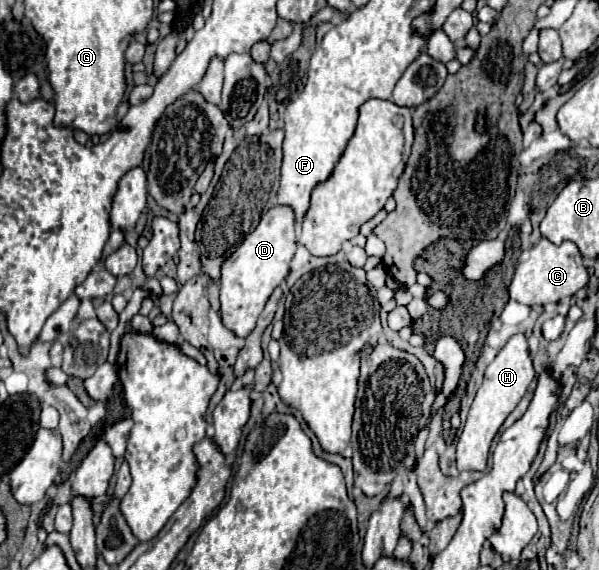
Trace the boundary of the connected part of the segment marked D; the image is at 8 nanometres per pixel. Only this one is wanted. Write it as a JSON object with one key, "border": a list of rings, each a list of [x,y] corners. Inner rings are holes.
{"border":[[[276,205],[268,209],[258,227],[240,243],[240,247],[222,263],[220,275],[220,317],[226,329],[236,337],[248,337],[256,327],[256,319],[262,313],[274,287],[282,283],[288,273],[288,263],[296,251],[294,243],[294,213],[290,207]]]}

